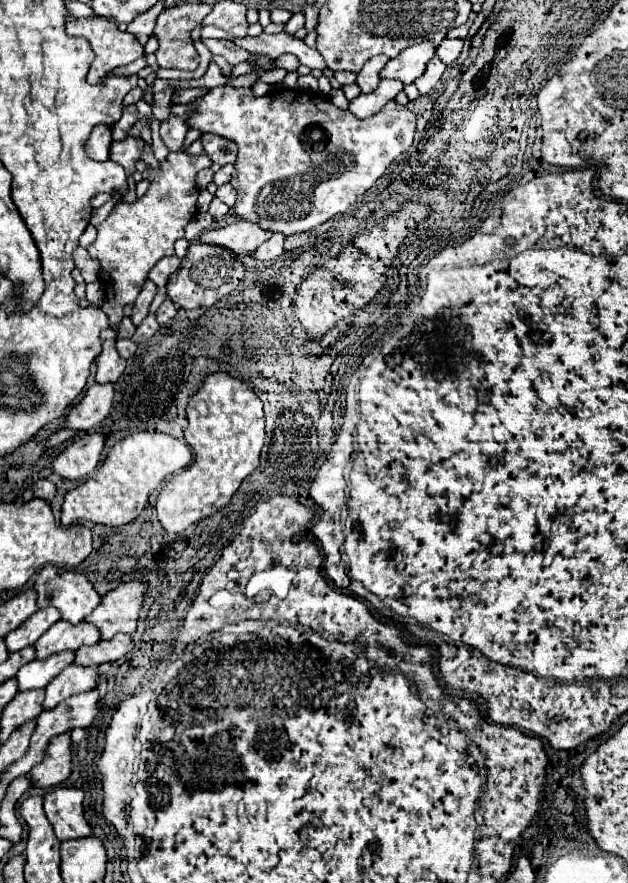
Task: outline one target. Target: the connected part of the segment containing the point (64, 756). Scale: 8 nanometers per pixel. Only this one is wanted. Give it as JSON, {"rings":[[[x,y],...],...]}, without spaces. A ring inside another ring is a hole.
{"rings":[[[61,733],[53,737],[47,745],[47,753],[43,755],[43,763],[35,765],[27,777],[33,787],[49,789],[57,787],[71,775],[71,751],[69,751],[71,737],[69,733]]]}

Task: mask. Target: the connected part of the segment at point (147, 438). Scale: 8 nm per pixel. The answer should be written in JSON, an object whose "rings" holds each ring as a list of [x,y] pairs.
{"rings":[[[139,431],[123,437],[111,447],[103,465],[95,473],[91,473],[79,487],[71,489],[65,495],[61,507],[61,525],[73,525],[87,519],[93,523],[119,527],[137,519],[139,513],[147,507],[153,489],[161,487],[169,475],[175,475],[189,467],[191,459],[193,457],[189,447],[165,433]]]}

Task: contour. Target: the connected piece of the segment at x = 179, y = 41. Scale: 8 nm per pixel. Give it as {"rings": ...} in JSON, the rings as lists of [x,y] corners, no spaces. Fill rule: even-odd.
{"rings":[[[185,3],[177,7],[163,9],[157,17],[155,35],[159,37],[159,49],[155,51],[159,67],[193,71],[197,69],[199,55],[193,47],[189,31],[201,25],[203,17],[211,11],[211,5],[205,3]]]}

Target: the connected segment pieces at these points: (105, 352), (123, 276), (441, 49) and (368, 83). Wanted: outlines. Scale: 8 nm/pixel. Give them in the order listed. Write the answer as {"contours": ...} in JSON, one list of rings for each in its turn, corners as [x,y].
{"contours":[[[[103,341],[101,347],[103,349],[95,359],[95,365],[97,365],[95,381],[99,381],[99,383],[117,381],[125,371],[125,359],[117,353],[115,341]]],[[[169,153],[169,157],[161,161],[161,169],[151,171],[147,193],[135,203],[115,205],[109,217],[97,227],[97,239],[87,251],[101,263],[101,283],[106,291],[101,309],[113,327],[124,317],[124,306],[137,299],[151,267],[165,255],[175,255],[173,243],[185,235],[185,225],[197,213],[195,203],[199,191],[195,175],[211,165],[213,161],[207,155]]],[[[445,39],[439,47],[437,47],[437,57],[443,59],[443,63],[453,63],[463,49],[463,39]]],[[[377,55],[377,57],[369,59],[369,61],[363,65],[363,69],[361,69],[359,75],[357,75],[357,85],[361,87],[363,93],[373,93],[373,91],[377,89],[379,81],[381,81],[379,73],[381,73],[381,69],[385,67],[387,61],[389,61],[387,55]]]]}

